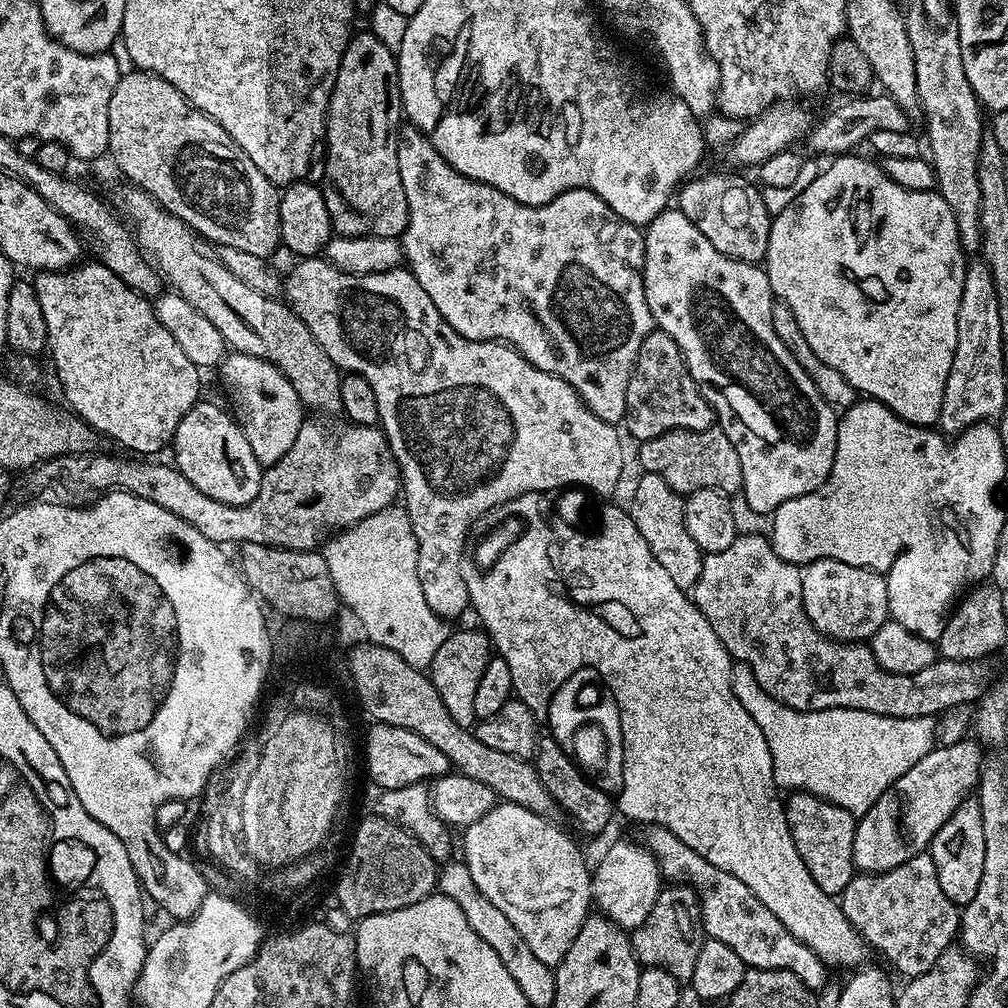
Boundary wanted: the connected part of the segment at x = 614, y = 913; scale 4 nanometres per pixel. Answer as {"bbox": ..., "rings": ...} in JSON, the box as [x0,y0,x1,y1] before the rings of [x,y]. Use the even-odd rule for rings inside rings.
{"bbox":[592,840,662,930],"rings":[[[620,840],[604,852],[604,857],[594,864],[592,872],[592,899],[595,907],[620,928],[631,930],[642,926],[654,906],[662,887],[660,867],[643,843],[631,844]]]}

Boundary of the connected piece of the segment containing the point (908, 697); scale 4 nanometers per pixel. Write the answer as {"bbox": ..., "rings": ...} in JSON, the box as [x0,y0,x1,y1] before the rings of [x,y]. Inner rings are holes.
{"bbox":[690,534,989,718],"rings":[[[740,534],[737,535],[734,542],[730,542],[730,546],[726,546],[726,550],[709,552],[705,555],[702,562],[702,574],[698,574],[698,582],[690,590],[692,600],[698,606],[698,610],[702,610],[702,614],[708,619],[710,626],[714,626],[714,634],[718,634],[718,638],[729,656],[732,657],[733,661],[748,664],[752,671],[752,677],[758,682],[758,686],[762,686],[762,690],[766,690],[766,694],[770,694],[778,702],[803,712],[830,710],[831,708],[853,708],[854,710],[866,710],[870,714],[882,714],[883,716],[893,716],[894,718],[918,718],[919,716],[936,718],[945,712],[947,708],[959,709],[960,704],[970,703],[969,705],[971,705],[973,702],[979,701],[989,687],[988,668],[984,660],[945,660],[937,658],[932,665],[927,666],[924,670],[919,670],[913,676],[904,673],[890,673],[878,664],[871,647],[867,643],[845,642],[843,640],[833,640],[831,636],[824,636],[812,625],[810,618],[804,612],[804,603],[802,602],[803,577],[804,573],[797,565],[778,558],[778,554],[772,548],[772,541],[767,535]]]}

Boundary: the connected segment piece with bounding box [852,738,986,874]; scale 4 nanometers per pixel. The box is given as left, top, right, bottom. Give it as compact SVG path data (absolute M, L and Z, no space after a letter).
M961 738L953 744L932 748L926 758L910 766L910 770L906 770L906 774L902 774L902 778L887 788L882 798L878 798L878 802L857 819L852 863L861 873L888 872L894 866L902 866L902 862L921 855L931 845L938 830L942 830L950 814L973 795L980 782L986 752L975 739L972 740Z

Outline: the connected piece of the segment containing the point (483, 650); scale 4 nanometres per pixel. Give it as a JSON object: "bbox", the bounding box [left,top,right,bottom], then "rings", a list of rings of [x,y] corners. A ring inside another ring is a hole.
{"bbox":[430,628,493,728],"rings":[[[464,628],[461,632],[449,631],[446,642],[438,646],[438,654],[434,654],[430,665],[430,675],[438,694],[442,694],[442,702],[446,702],[446,710],[450,710],[450,718],[454,718],[458,726],[472,728],[477,723],[474,694],[478,691],[478,682],[482,682],[486,666],[493,658],[492,641],[483,630],[475,632],[472,628]]]}

